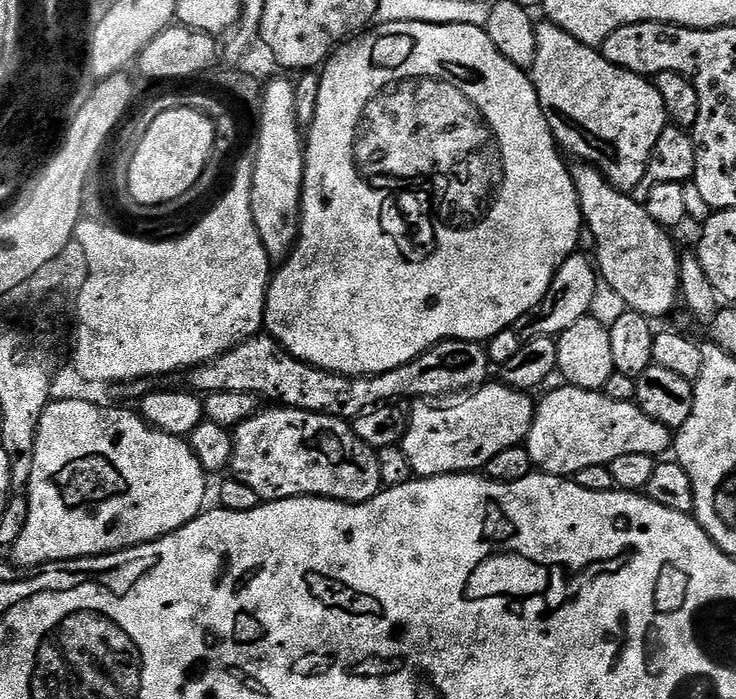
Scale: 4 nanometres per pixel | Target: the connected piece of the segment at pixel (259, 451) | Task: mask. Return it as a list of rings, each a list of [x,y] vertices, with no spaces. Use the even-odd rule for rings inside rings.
[[[268,406],[234,428],[230,472],[235,479],[246,482],[264,502],[295,496],[321,496],[324,500],[340,500],[343,504],[364,504],[382,491],[376,454],[377,449],[354,434],[349,421],[321,412]]]

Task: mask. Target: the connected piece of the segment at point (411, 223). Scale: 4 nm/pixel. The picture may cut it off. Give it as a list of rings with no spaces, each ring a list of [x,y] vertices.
[[[390,22],[376,24],[367,30],[351,37],[340,45],[328,57],[320,72],[320,89],[318,90],[318,106],[312,119],[312,127],[306,132],[306,151],[304,153],[304,193],[300,199],[300,232],[296,235],[296,245],[288,253],[287,260],[279,265],[280,268],[271,273],[268,281],[268,297],[264,307],[264,328],[267,335],[272,336],[294,358],[306,362],[315,368],[321,368],[334,374],[343,376],[377,376],[390,370],[398,370],[398,366],[406,366],[423,352],[428,352],[443,340],[474,340],[487,342],[494,338],[494,334],[502,334],[502,330],[513,327],[550,290],[550,282],[558,274],[562,262],[570,258],[580,248],[580,232],[585,227],[584,216],[580,212],[580,203],[576,187],[572,181],[569,165],[564,165],[565,157],[552,136],[550,126],[546,122],[546,114],[538,102],[538,94],[532,85],[531,75],[525,69],[514,66],[502,54],[498,54],[498,46],[490,42],[490,38],[478,26],[462,26],[461,24],[427,24],[426,22]]]

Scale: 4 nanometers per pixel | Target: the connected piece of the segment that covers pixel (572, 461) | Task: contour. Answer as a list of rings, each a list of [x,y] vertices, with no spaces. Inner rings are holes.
[[[563,386],[545,394],[536,404],[536,413],[528,431],[526,447],[533,465],[539,471],[550,476],[575,478],[578,470],[586,470],[586,466],[610,465],[614,458],[622,458],[622,454],[646,454],[663,457],[664,451],[674,444],[673,429],[662,426],[662,422],[654,422],[635,402],[614,402],[614,398],[604,395],[603,391],[591,392],[585,388]]]

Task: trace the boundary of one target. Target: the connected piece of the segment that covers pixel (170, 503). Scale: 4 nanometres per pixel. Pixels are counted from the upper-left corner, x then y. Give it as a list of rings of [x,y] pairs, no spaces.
[[[53,399],[48,405],[48,409],[42,414],[38,434],[36,435],[36,445],[34,446],[34,470],[30,474],[30,482],[26,489],[28,497],[28,513],[26,514],[26,526],[22,526],[22,534],[10,545],[12,552],[11,559],[15,561],[21,569],[27,570],[42,564],[53,564],[59,560],[77,560],[87,556],[103,556],[105,552],[121,552],[124,548],[133,548],[139,544],[149,544],[166,534],[178,531],[182,526],[186,526],[205,511],[206,503],[204,499],[208,496],[208,480],[203,466],[198,462],[198,458],[192,453],[192,447],[187,439],[171,436],[165,432],[160,432],[157,428],[152,428],[135,411],[128,408],[99,408],[96,404],[91,404],[88,400],[59,400]]]

